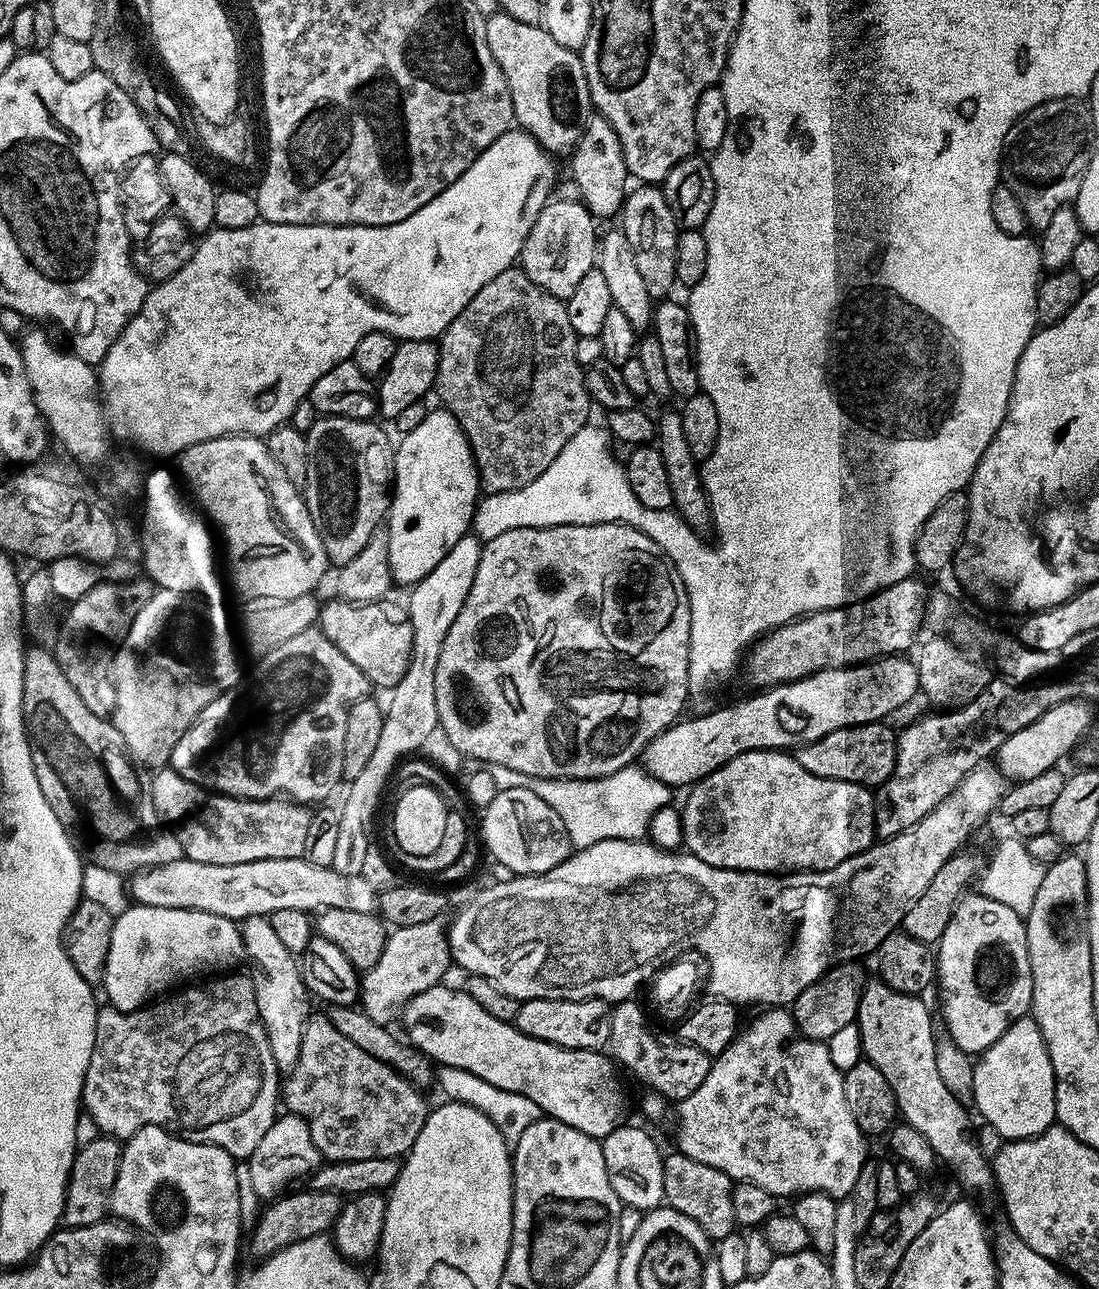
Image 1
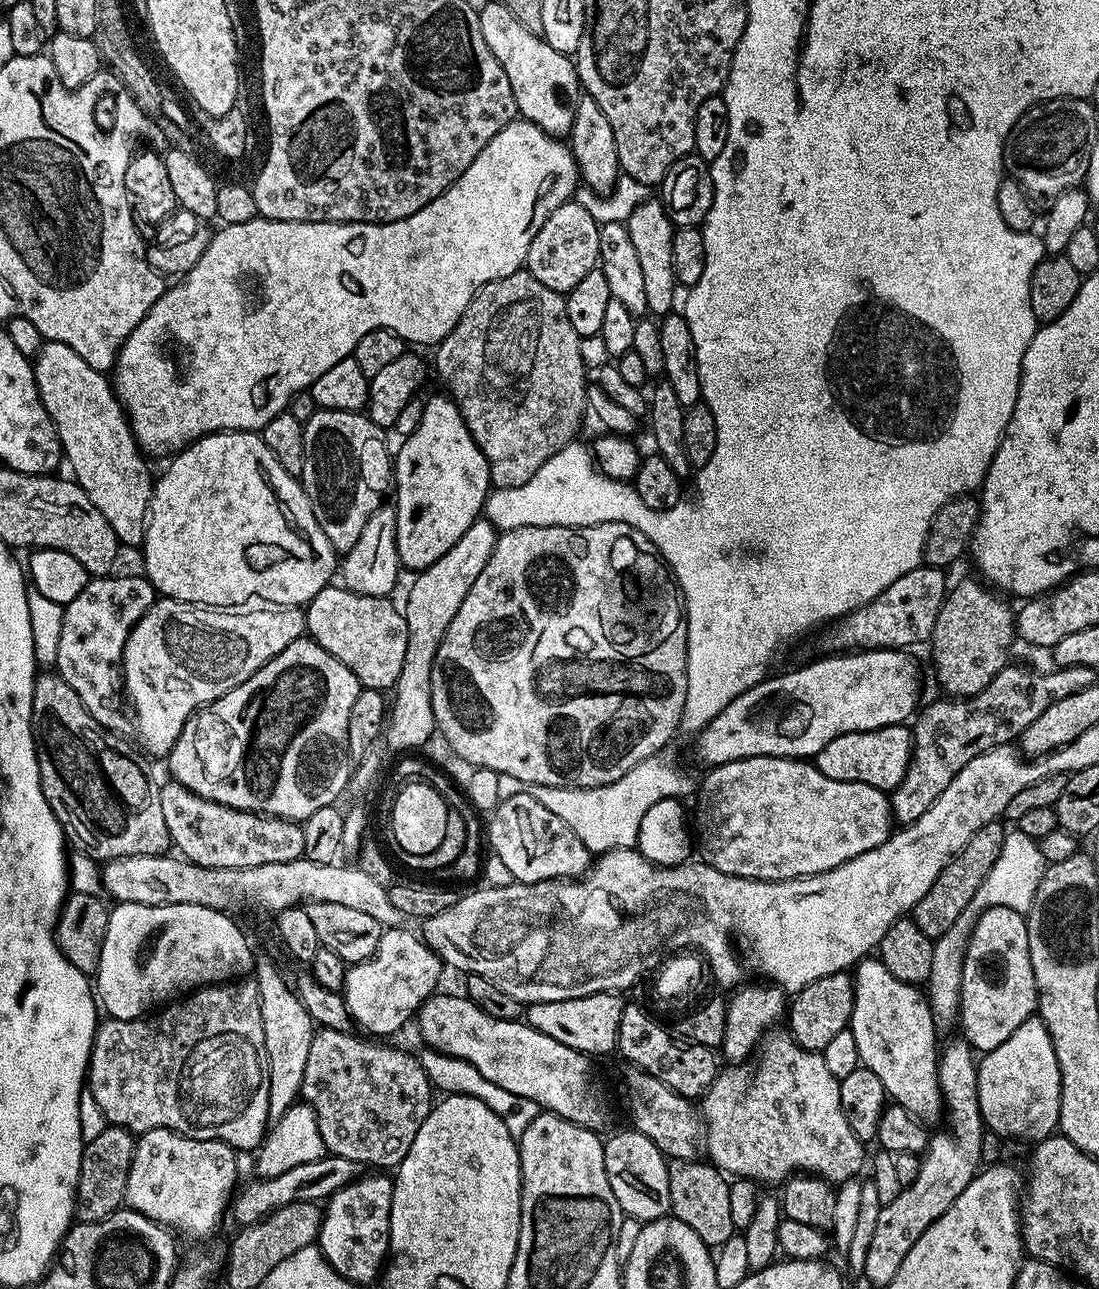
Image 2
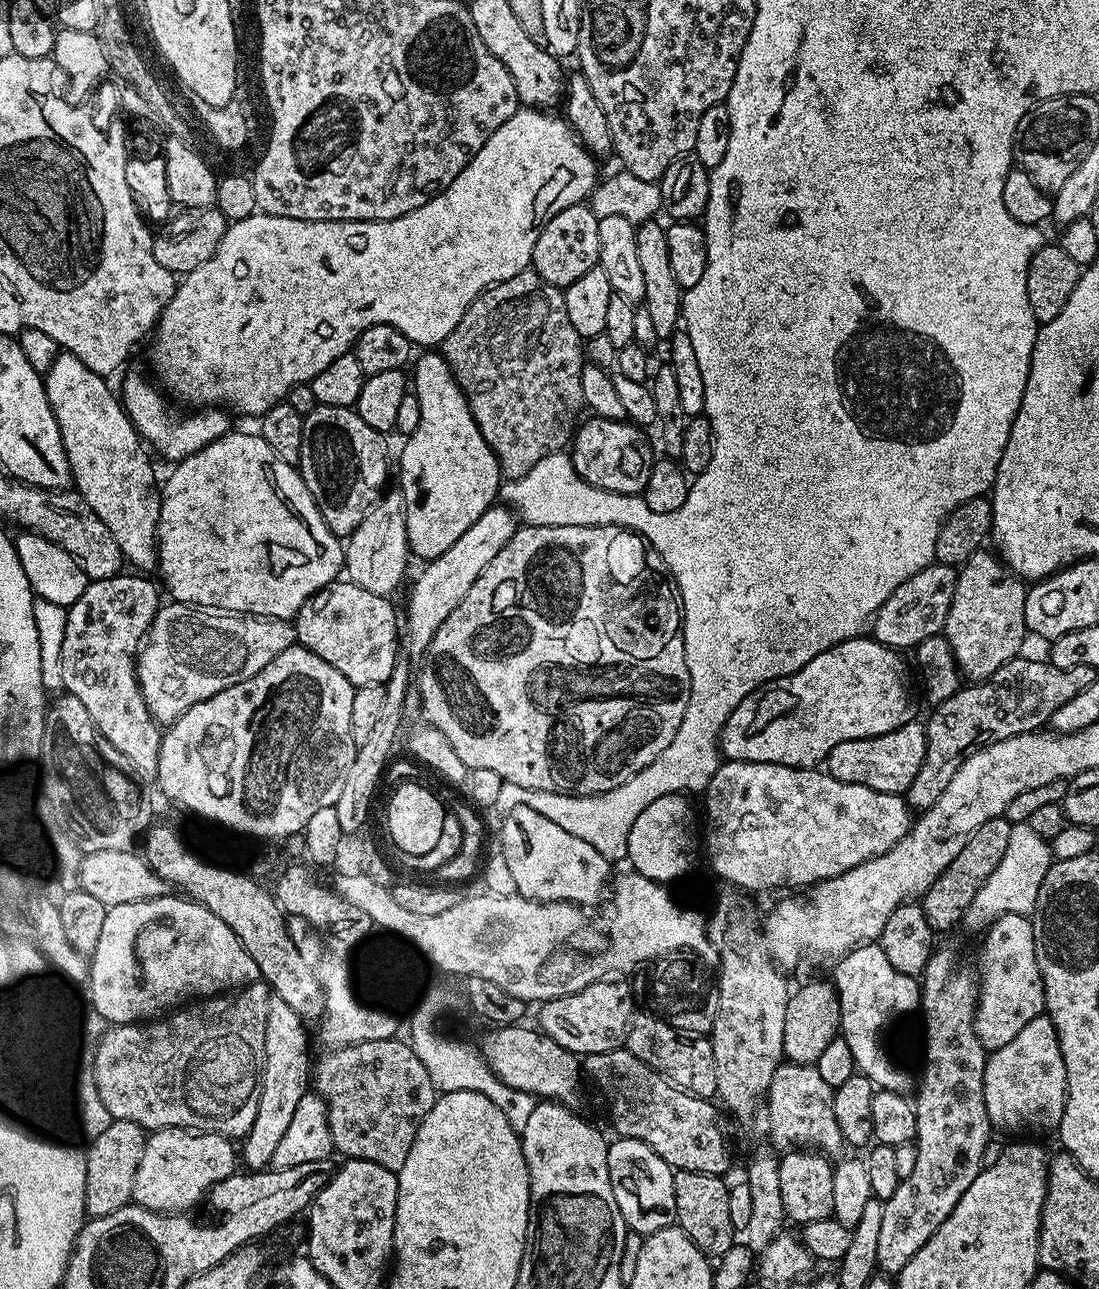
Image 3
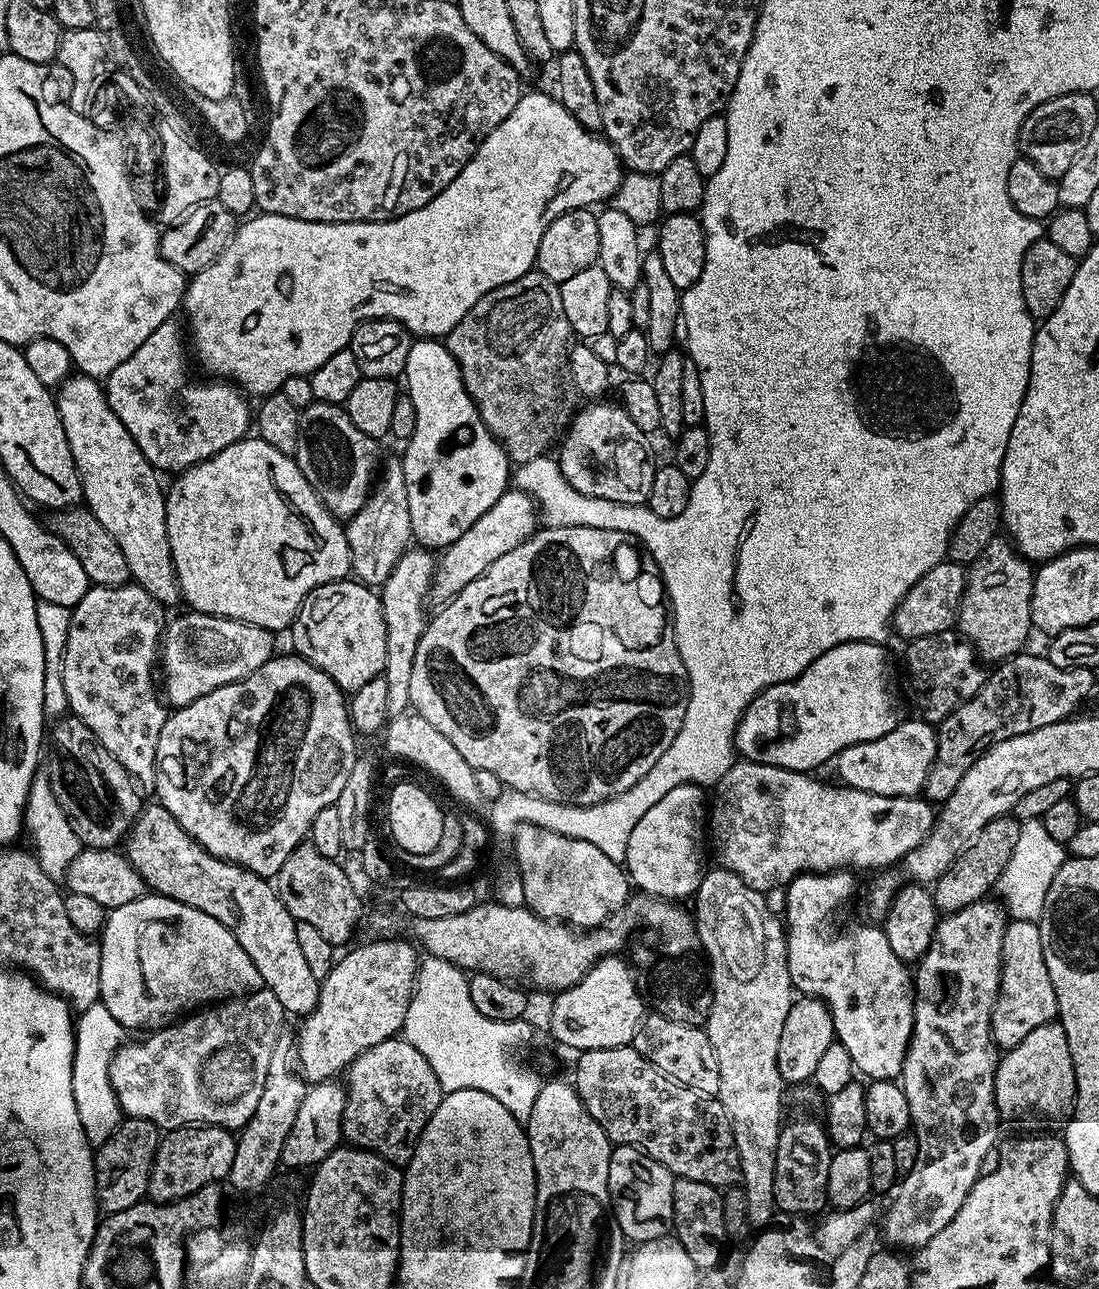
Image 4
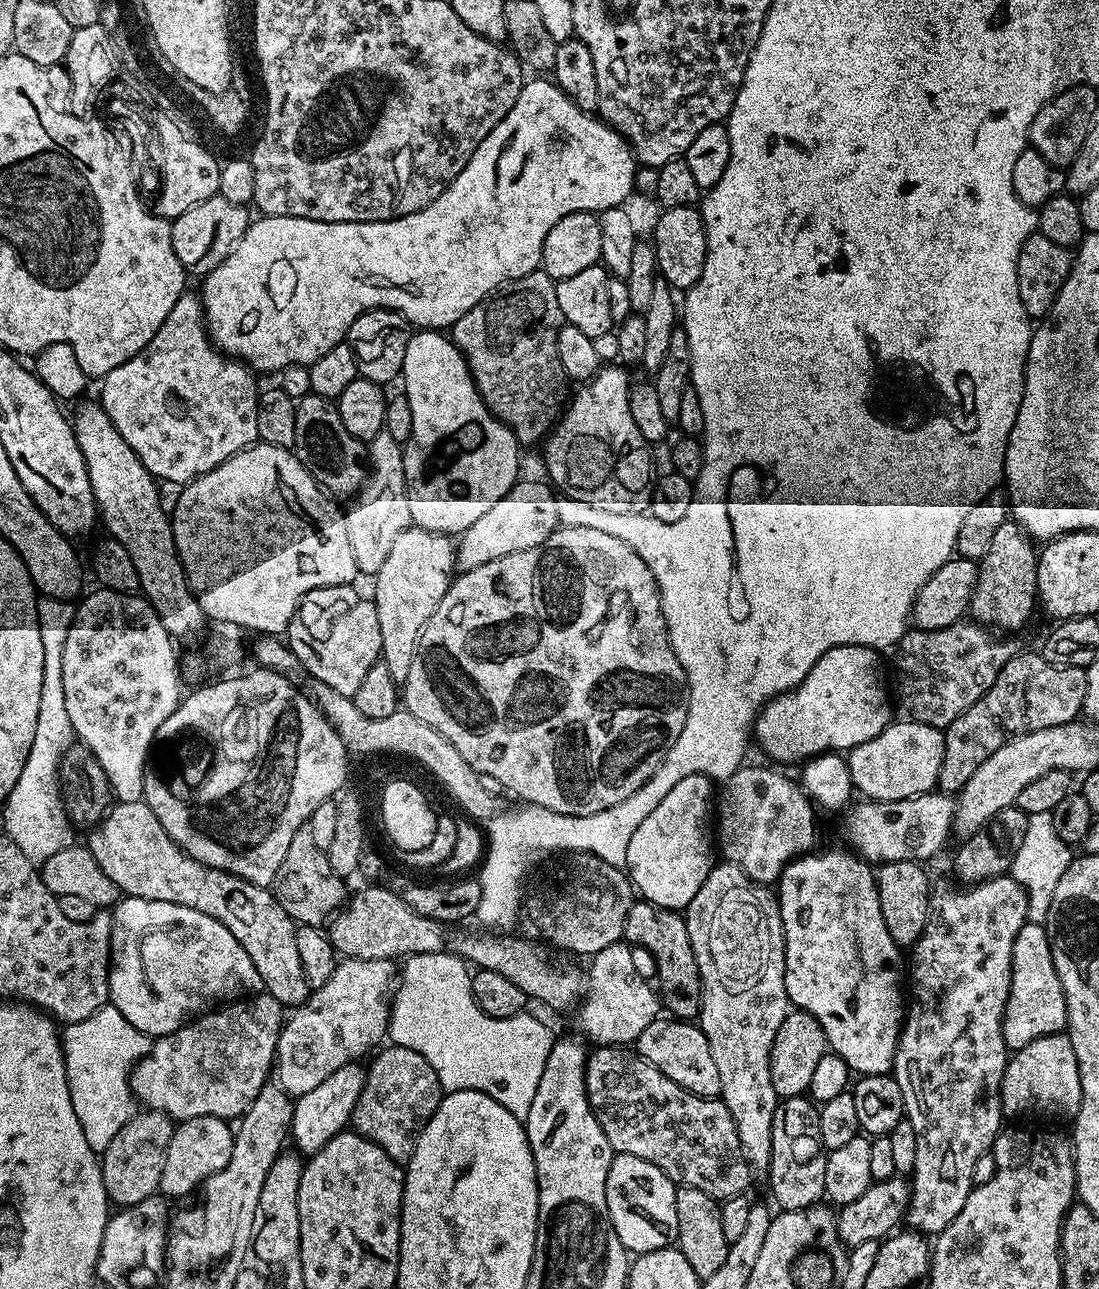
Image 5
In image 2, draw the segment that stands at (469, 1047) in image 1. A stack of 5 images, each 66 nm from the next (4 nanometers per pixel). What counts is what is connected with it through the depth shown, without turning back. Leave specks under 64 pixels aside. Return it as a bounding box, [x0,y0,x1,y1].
[418,995,607,1130]

